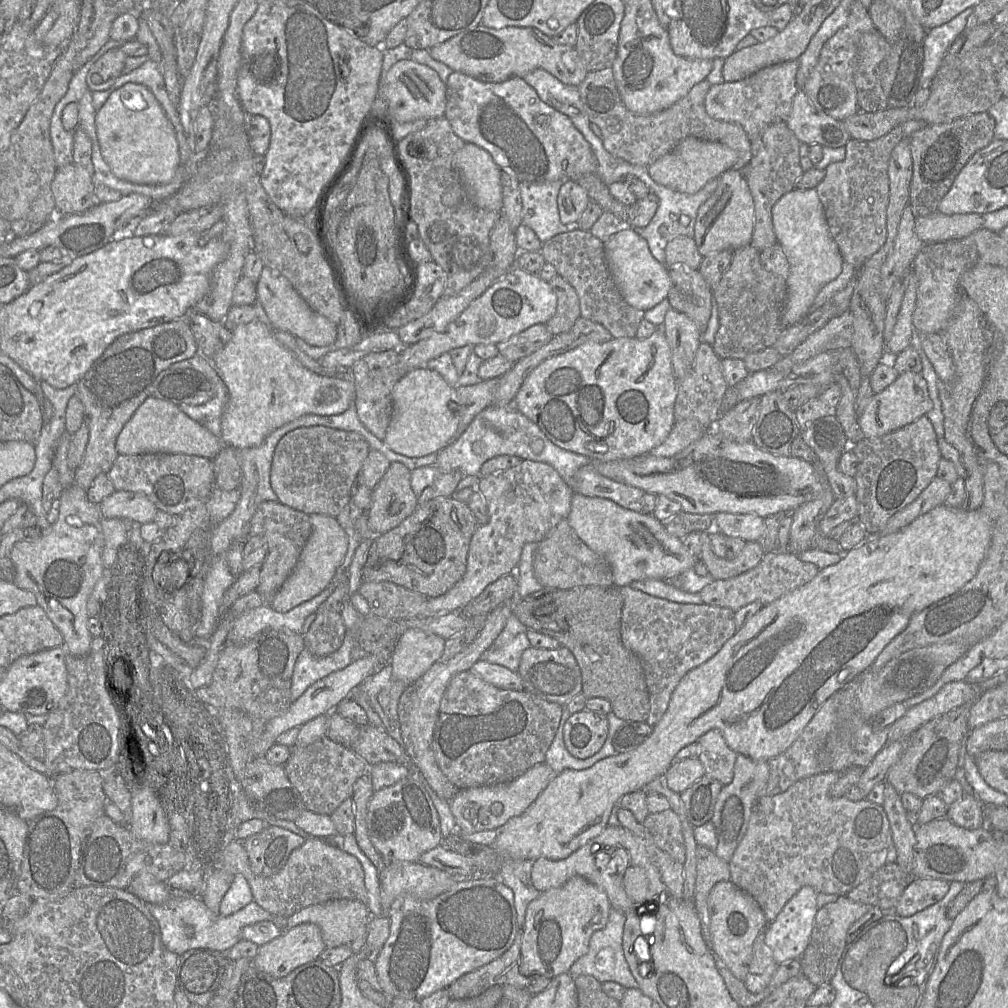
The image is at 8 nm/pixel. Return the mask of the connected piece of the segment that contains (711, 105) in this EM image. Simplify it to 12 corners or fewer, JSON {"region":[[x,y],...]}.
{"region":[[799,61],[711,85],[706,112],[752,141],[786,121]]}

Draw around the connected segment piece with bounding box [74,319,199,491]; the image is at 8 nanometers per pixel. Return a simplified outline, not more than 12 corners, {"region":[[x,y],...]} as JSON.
{"region":[[186,319],[118,337],[76,383],[87,491],[156,377],[199,353]]}

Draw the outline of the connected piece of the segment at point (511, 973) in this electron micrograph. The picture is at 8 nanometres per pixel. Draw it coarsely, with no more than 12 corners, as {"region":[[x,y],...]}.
{"region":[[524,926],[501,956],[448,986],[451,1000],[496,985],[545,991],[551,979],[520,972]]}

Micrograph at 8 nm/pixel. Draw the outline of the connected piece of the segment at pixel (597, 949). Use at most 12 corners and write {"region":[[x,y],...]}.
{"region":[[611,908],[571,976],[638,988],[622,947],[623,911]]}

